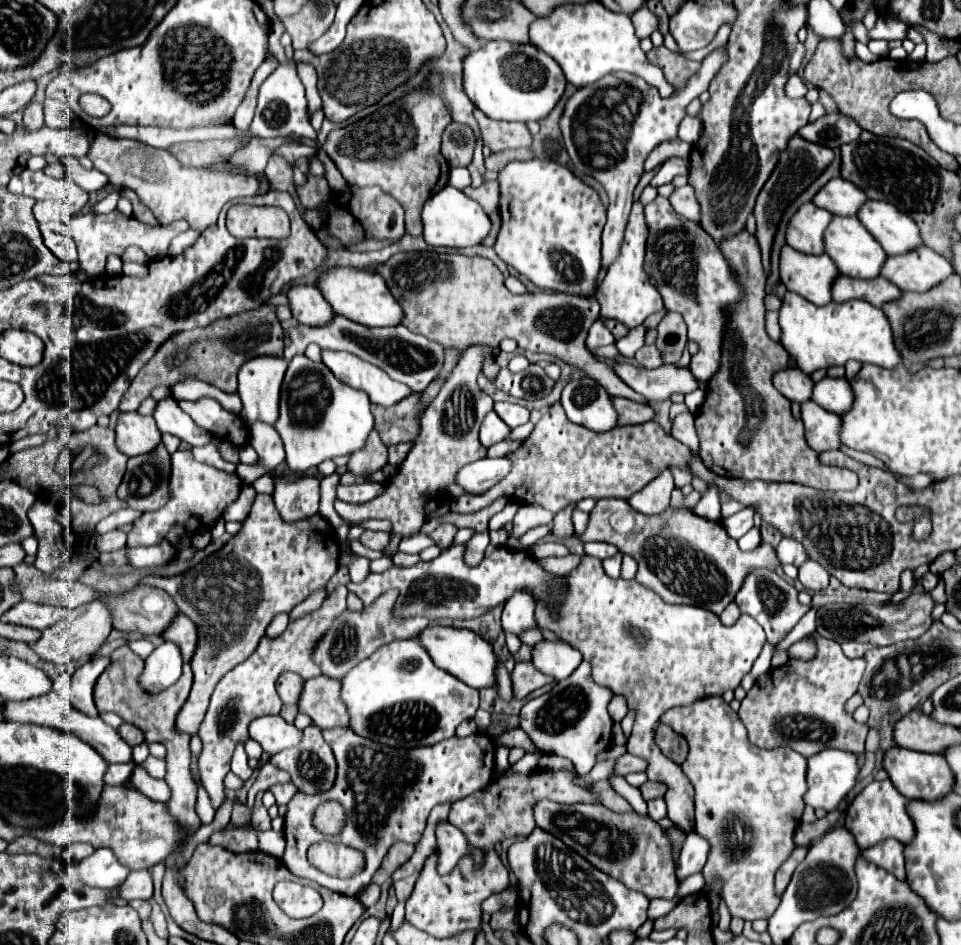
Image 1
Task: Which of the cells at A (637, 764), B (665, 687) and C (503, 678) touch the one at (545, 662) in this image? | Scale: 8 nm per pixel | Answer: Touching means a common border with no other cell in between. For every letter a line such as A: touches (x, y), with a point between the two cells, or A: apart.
A: apart
B: touches (573, 647)
C: apart

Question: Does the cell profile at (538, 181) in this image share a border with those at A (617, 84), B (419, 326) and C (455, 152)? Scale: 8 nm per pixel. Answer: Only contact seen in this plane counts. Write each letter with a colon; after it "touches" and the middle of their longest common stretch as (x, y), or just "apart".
A: touches (601, 236)
B: touches (565, 293)
C: apart

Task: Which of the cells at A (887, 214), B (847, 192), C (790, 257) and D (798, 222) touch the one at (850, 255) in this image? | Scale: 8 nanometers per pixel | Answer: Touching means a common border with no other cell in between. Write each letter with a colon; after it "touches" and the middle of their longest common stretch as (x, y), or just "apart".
A: touches (871, 235)
B: touches (844, 215)
C: touches (832, 261)
D: touches (823, 233)

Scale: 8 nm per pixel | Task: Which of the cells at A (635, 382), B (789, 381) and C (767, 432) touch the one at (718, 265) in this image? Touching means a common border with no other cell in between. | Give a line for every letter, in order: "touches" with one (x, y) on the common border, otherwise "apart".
A: touches (692, 373)
B: apart
C: touches (734, 274)

